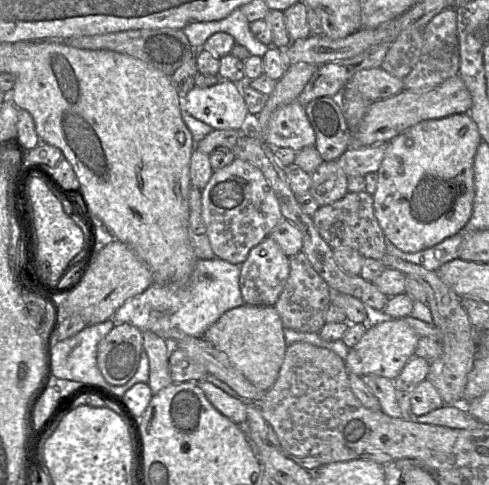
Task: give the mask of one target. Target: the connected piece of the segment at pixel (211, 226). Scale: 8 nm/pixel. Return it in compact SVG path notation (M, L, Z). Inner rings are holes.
M238 158L214 171L201 194L202 218L215 257L235 265L242 265L251 249L283 220L276 195L263 173Z

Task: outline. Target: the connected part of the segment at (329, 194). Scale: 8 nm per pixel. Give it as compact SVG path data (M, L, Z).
M323 161L311 178L309 193L320 207L334 203L348 193L348 176L336 161Z

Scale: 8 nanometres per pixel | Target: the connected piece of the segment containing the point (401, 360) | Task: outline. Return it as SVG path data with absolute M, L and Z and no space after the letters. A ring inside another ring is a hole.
M380 317L368 325L360 341L349 349L345 359L347 370L360 377L373 374L395 380L406 363L414 356L420 336L399 318Z

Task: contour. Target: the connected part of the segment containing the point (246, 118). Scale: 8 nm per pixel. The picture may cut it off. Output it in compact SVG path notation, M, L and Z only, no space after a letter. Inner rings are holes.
M221 80L210 87L193 87L181 97L181 109L214 130L242 130L250 127L250 116L241 85Z

